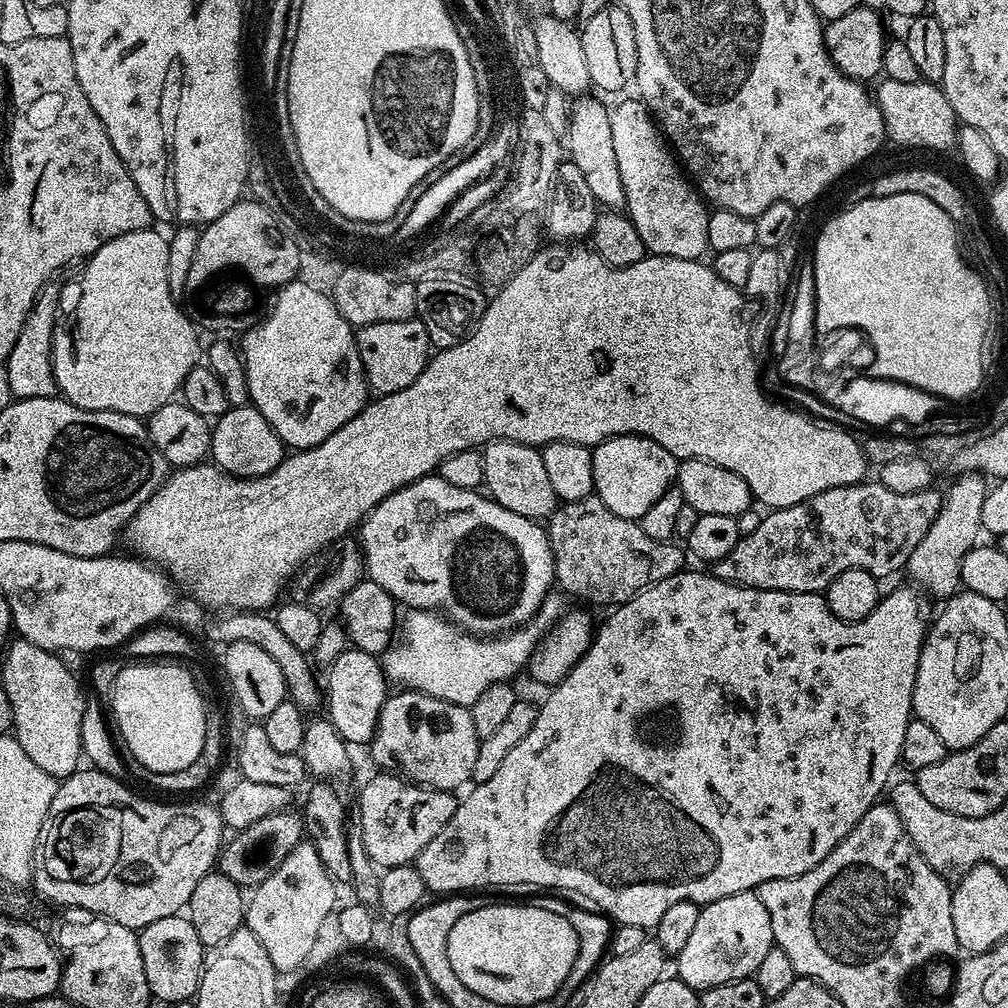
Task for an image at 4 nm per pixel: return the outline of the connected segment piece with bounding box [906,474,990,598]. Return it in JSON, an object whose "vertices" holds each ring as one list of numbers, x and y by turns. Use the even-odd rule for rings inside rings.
{"vertices":[[960,474,957,477,946,491,943,504,930,521,925,536,918,546,914,546,914,554,910,554,906,565,906,573,913,580,909,581,921,589,929,588,939,598,954,596,961,591,962,558,971,548,977,547,979,540,976,539,982,536,982,502,986,502,990,487,989,481,980,474]]}

